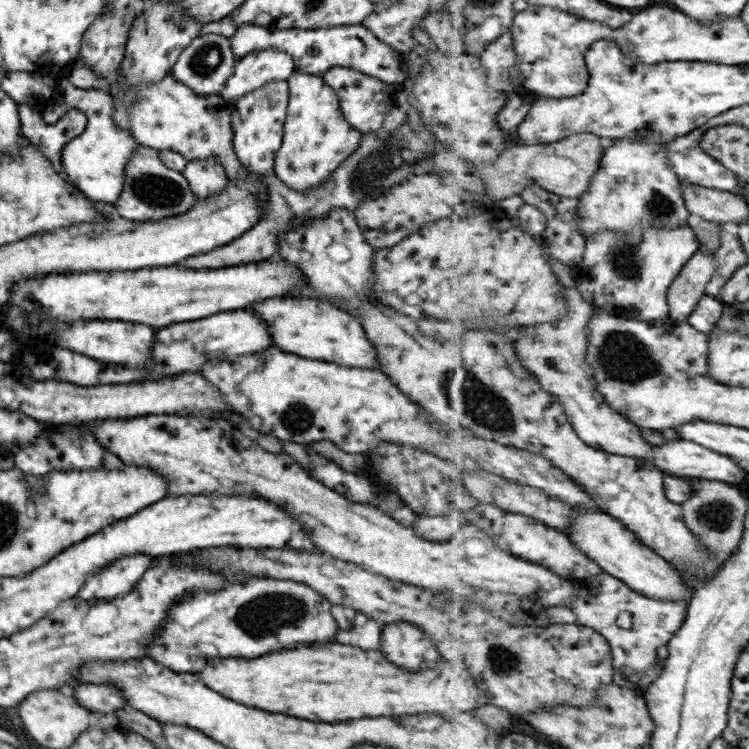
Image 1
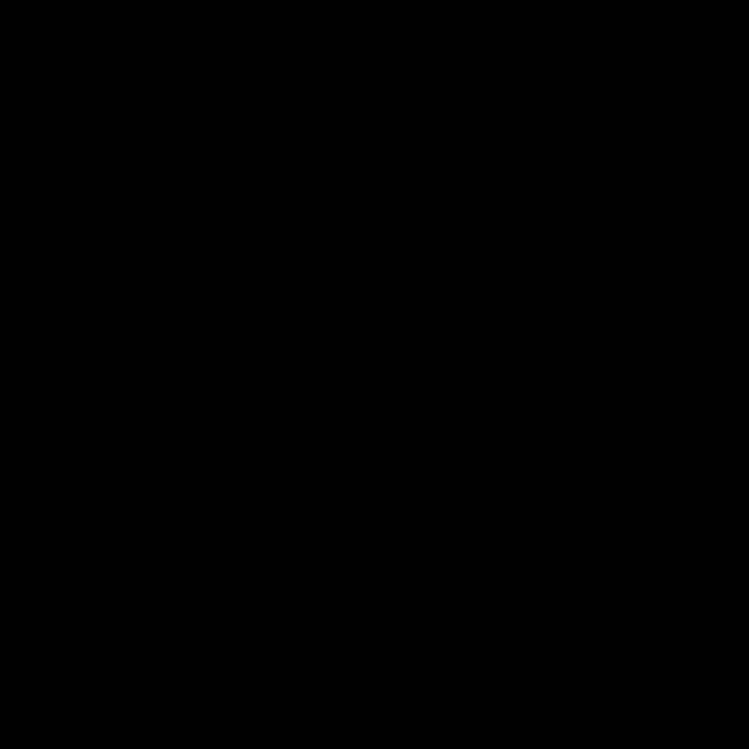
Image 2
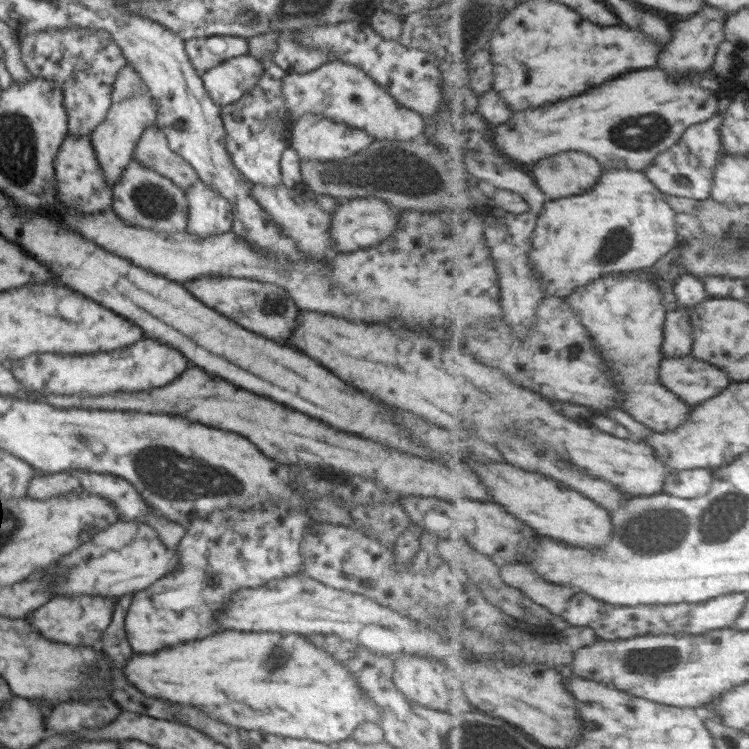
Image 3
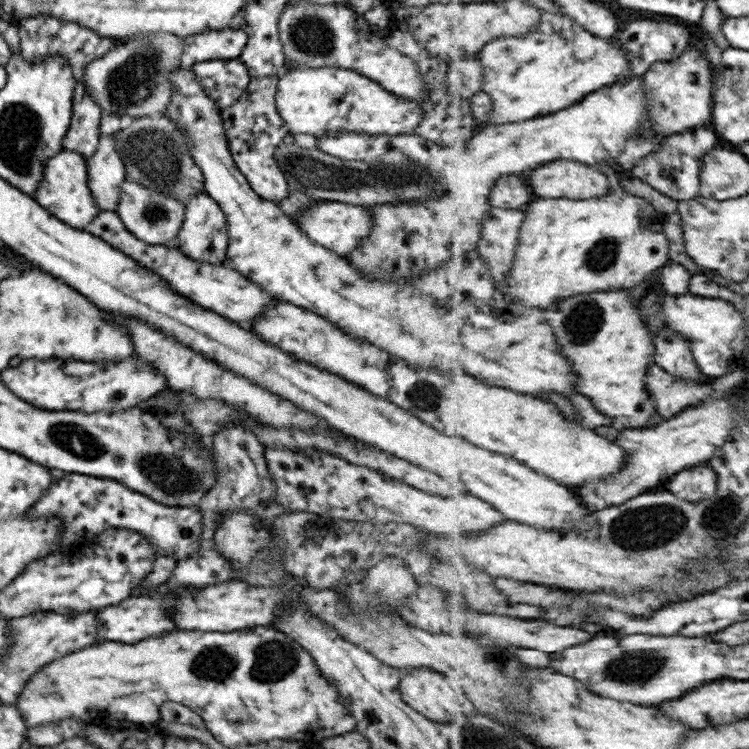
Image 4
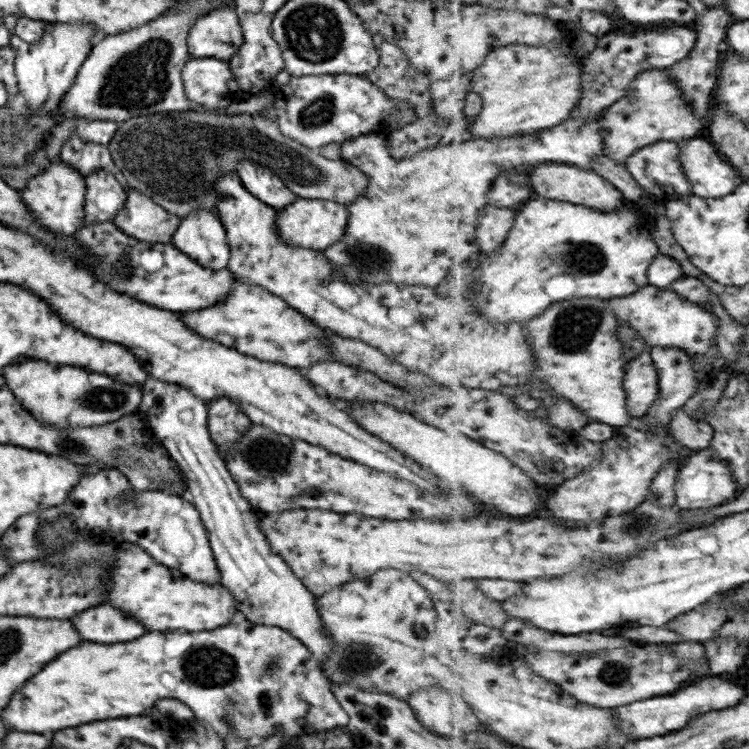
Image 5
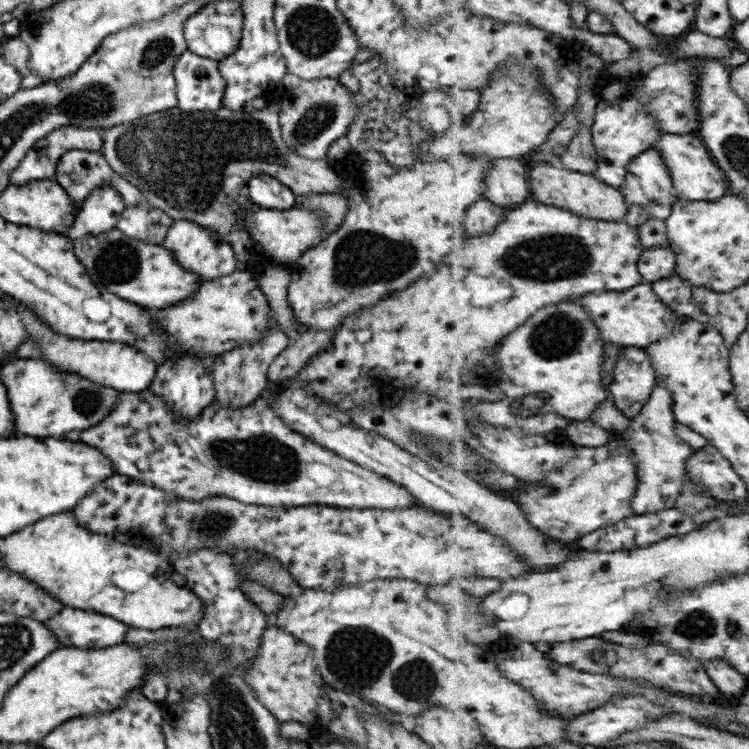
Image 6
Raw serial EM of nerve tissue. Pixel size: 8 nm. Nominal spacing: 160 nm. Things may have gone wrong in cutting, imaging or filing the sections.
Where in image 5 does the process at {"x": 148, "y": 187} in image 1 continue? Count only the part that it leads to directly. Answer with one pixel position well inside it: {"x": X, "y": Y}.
{"x": 140, "y": 218}

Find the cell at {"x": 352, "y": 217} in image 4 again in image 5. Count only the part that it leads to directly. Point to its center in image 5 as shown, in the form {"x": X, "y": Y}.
{"x": 309, "y": 223}

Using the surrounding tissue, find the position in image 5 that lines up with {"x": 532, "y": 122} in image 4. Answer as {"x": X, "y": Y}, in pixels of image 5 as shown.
{"x": 532, "y": 122}

